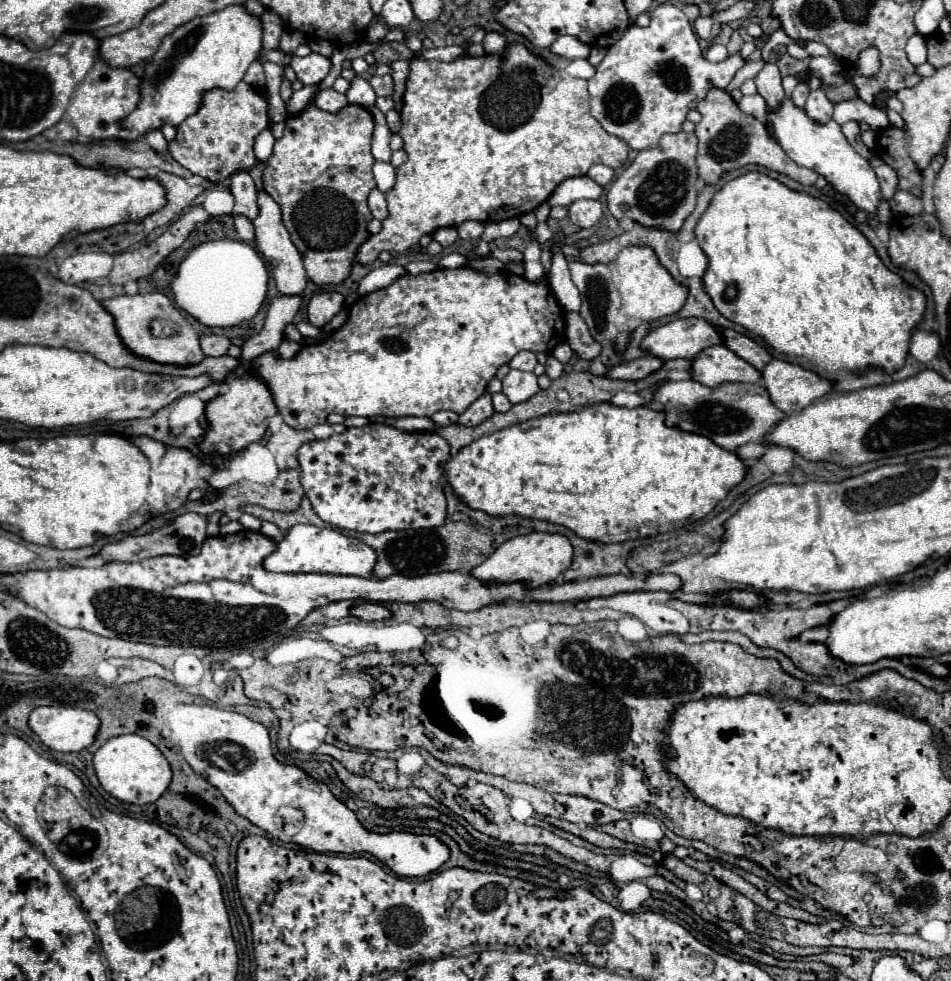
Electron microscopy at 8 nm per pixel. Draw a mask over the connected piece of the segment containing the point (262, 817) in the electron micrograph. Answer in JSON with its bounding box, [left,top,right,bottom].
[168,705,450,877]

